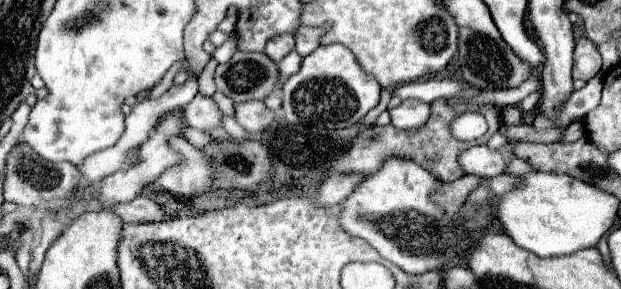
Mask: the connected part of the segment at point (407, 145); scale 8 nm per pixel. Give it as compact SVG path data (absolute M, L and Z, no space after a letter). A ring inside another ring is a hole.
M435 100L431 102L431 118L429 122L419 128L419 130L395 130L393 126L375 126L375 128L365 128L351 144L351 148L347 152L343 152L337 160L331 162L331 170L333 172L367 172L367 174L373 174L377 172L377 168L381 168L381 164L389 158L405 158L405 160L413 160L417 162L419 166L423 166L425 170L429 170L431 174L435 174L439 180L443 182L453 182L457 178L463 176L461 172L461 166L457 164L457 156L465 150L465 148L471 148L475 144L485 144L501 126L501 120L499 120L499 112L493 108L493 106L471 106L471 108L465 108L465 106L459 106L459 108L451 108L447 106L443 100ZM467 110L475 110L475 112L481 112L485 118L487 118L487 124L489 124L489 130L485 136L473 140L473 142L459 142L453 138L451 134L451 122L453 118L457 118L459 114L467 112Z

